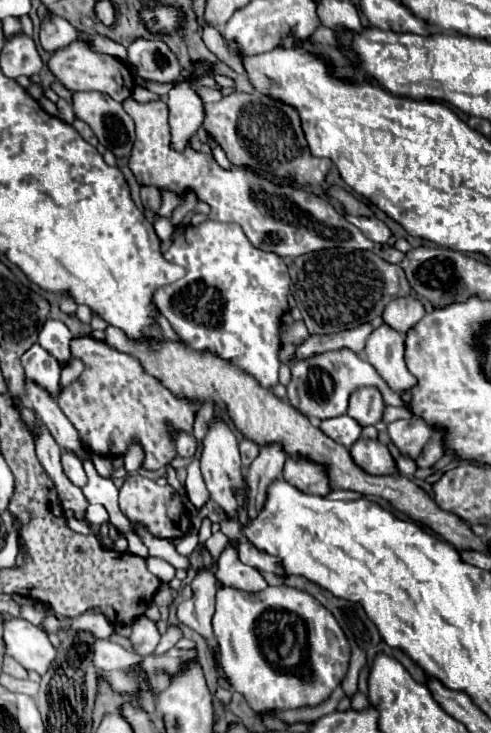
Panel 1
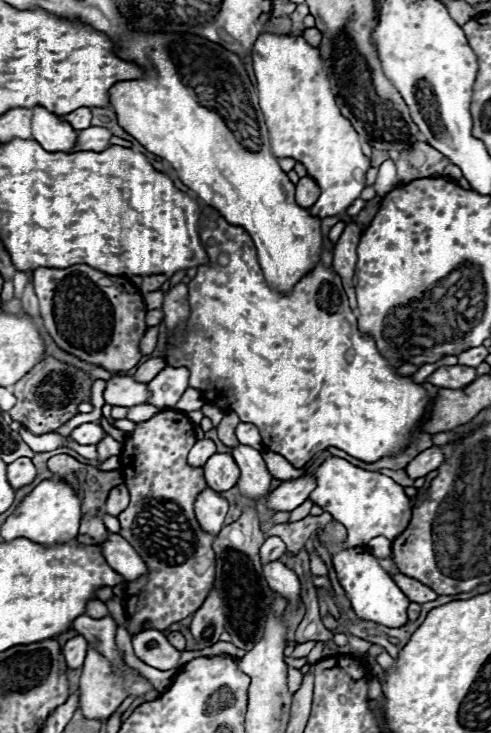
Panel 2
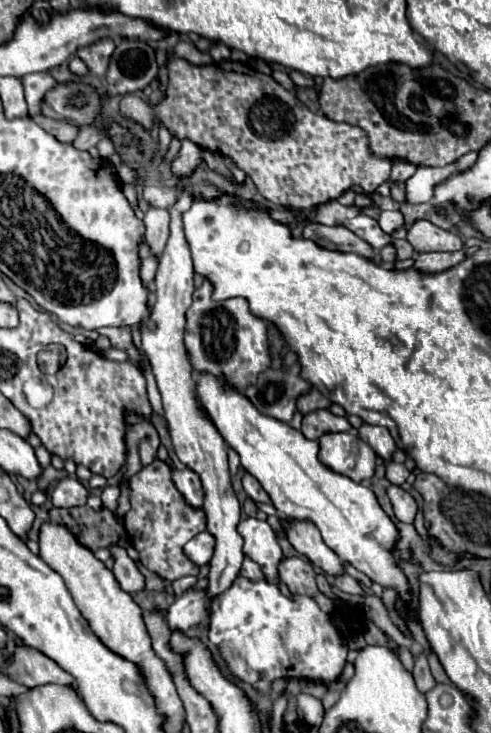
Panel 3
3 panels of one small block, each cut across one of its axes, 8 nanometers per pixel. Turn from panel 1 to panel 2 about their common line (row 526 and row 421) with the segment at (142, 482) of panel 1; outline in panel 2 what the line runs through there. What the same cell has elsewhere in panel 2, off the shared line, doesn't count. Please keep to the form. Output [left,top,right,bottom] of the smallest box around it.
[118,410,216,630]

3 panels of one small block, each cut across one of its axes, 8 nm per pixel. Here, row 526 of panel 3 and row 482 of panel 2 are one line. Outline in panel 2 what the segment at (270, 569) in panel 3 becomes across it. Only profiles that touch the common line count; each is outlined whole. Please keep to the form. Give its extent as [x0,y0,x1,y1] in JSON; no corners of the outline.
[230,446,272,502]

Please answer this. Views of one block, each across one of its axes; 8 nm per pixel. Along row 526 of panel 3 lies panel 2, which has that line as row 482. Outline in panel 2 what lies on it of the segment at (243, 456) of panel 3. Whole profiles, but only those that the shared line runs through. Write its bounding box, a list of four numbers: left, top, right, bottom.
[310,458,412,546]

